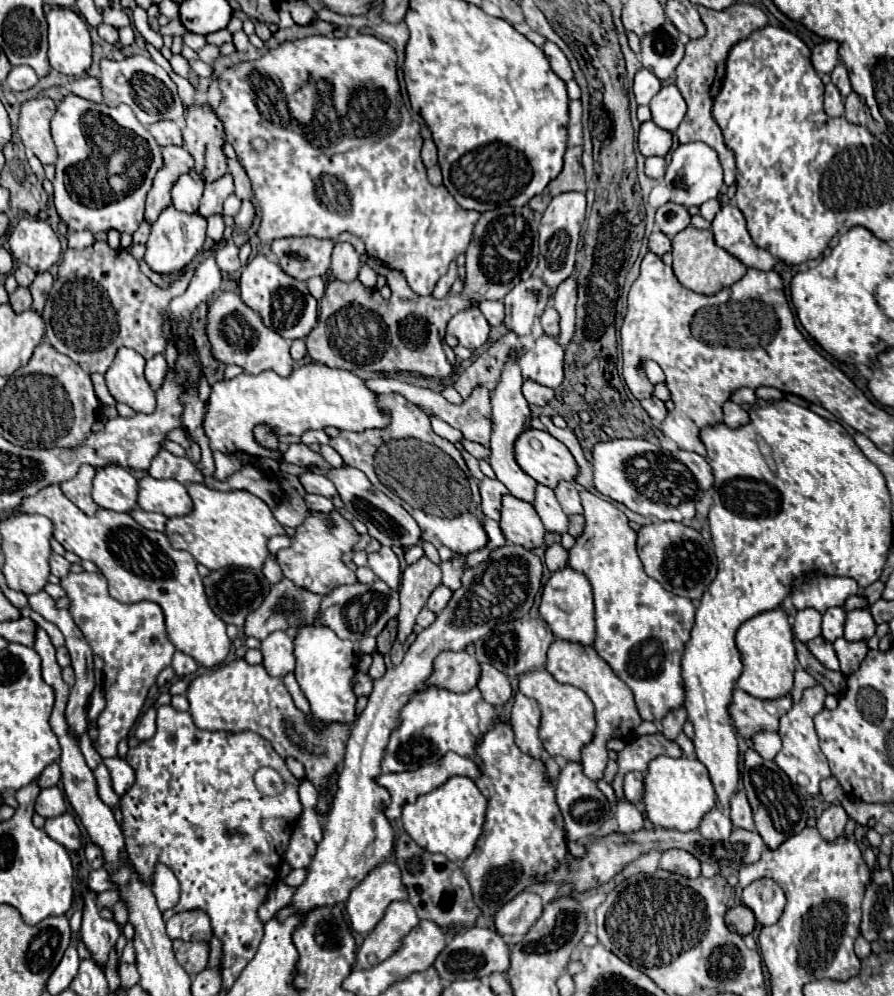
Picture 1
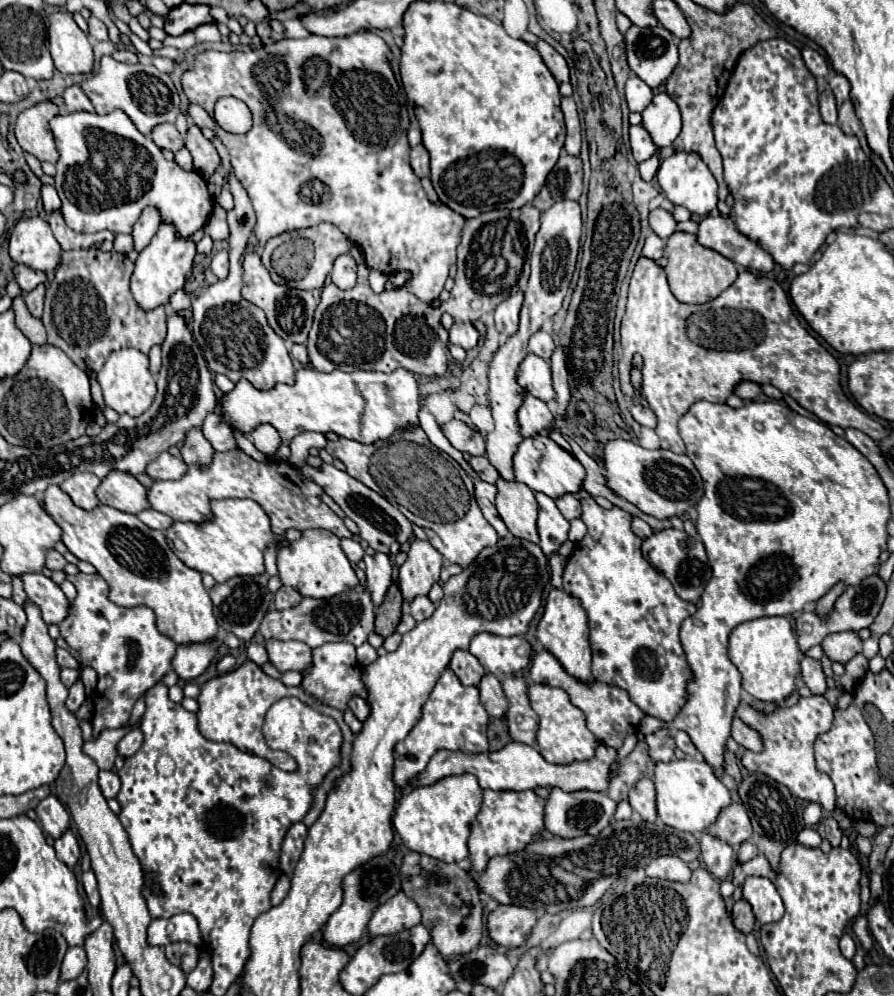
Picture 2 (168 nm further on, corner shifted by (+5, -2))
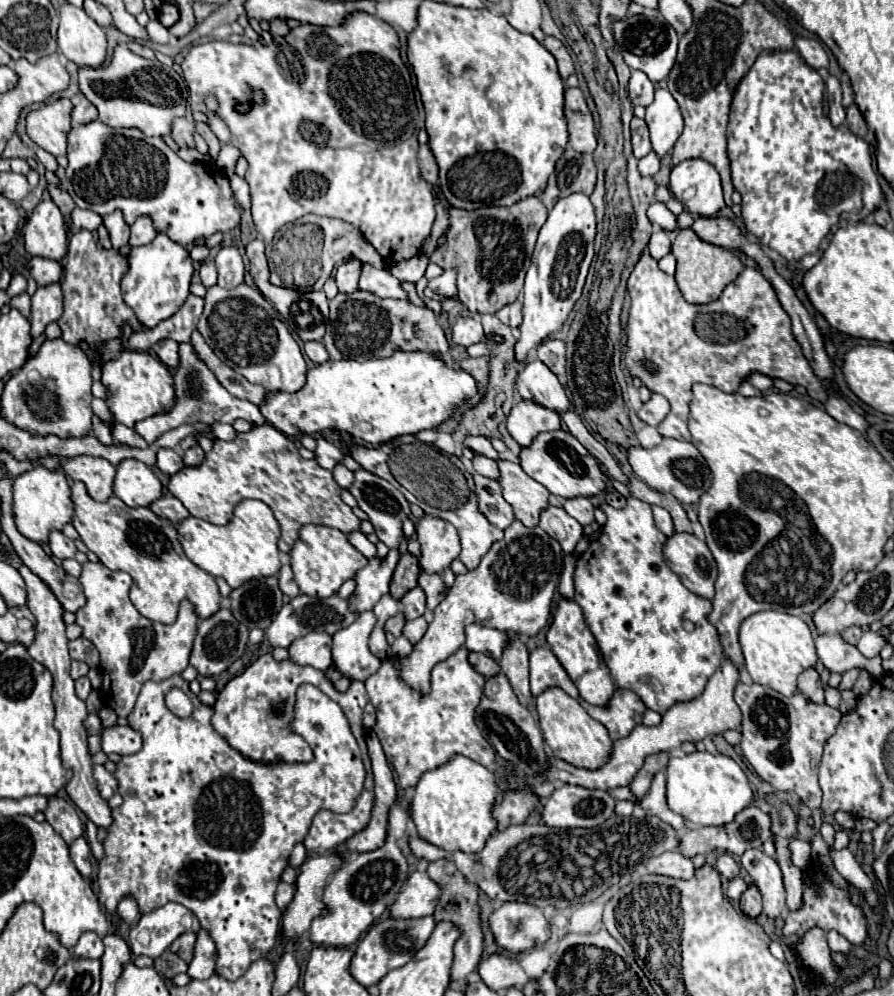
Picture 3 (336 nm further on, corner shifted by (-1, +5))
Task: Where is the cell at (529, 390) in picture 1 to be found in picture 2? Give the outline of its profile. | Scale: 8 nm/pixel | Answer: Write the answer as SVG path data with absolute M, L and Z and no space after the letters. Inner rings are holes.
M528 393L524 395L524 403L518 409L518 421L520 421L522 437L532 437L554 425L554 417L548 405L542 399L536 399L534 395Z

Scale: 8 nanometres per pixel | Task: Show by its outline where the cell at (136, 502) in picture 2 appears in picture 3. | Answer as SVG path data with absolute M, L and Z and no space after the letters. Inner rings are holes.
M122 460L116 468L114 494L128 506L150 506L162 496L158 476L140 460Z

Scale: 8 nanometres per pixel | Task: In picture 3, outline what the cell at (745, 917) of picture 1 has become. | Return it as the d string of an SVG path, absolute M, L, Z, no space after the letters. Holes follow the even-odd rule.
M750 884L750 886L746 888L746 892L742 894L742 898L740 898L740 908L742 908L742 912L744 912L746 916L750 916L750 918L758 918L758 914L762 912L762 894L760 894L760 890L758 890L754 884Z

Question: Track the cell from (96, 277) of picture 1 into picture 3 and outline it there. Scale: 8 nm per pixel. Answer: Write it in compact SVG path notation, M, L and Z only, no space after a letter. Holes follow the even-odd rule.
M80 230L72 236L68 244L66 270L60 280L64 292L64 314L58 320L62 328L62 338L68 344L78 344L80 340L84 340L90 344L90 348L96 348L98 342L120 336L122 322L128 322L132 330L144 330L134 312L124 304L120 294L120 280L126 270L126 256L120 256L114 248L104 250L92 232Z

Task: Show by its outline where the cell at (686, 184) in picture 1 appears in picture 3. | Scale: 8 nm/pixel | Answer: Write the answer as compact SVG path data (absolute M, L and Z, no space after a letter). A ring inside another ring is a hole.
M692 158L674 166L670 174L670 190L692 214L714 216L724 208L720 176L706 160Z

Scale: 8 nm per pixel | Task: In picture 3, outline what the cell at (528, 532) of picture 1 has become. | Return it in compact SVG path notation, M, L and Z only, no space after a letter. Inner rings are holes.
M500 460L498 468L504 500L514 508L516 518L528 528L538 526L540 512L550 506L548 502L550 492L534 478L526 476L518 462Z

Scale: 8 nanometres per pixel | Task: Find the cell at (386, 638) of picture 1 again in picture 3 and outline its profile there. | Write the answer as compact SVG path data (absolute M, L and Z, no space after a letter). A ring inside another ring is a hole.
M410 552L402 554L396 570L394 570L394 578L390 584L390 594L400 600L408 590L412 590L418 584L418 574L420 574L420 564L418 558L412 556Z

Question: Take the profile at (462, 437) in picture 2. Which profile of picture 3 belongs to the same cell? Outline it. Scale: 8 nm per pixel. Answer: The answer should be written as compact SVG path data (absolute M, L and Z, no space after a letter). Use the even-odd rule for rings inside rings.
M484 436L466 438L466 440L464 440L464 444L466 444L472 452L476 452L476 454L482 454L482 456L486 456L486 458L498 460L498 452L496 452L496 450L494 450L494 446L490 444L490 440L488 440L488 438L484 438Z

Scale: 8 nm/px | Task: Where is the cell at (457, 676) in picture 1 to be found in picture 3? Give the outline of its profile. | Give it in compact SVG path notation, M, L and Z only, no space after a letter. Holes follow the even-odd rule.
M470 652L470 664L484 676L484 678L490 678L490 676L496 676L500 672L500 666L496 660L490 660L490 656L486 654L476 654L476 652Z

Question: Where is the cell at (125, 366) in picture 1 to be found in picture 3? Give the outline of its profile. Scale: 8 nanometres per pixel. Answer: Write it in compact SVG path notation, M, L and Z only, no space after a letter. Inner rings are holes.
M124 350L118 360L110 360L102 366L102 384L106 386L106 406L112 412L112 422L134 428L136 422L160 412L170 412L176 402L174 378L170 370L152 354Z

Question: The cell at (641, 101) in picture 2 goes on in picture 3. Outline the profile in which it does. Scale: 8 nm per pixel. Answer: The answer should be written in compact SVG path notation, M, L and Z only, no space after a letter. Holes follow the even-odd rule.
M632 70L632 76L630 76L630 84L628 84L628 90L630 90L630 100L632 104L640 104L640 106L648 106L652 100L654 100L654 84L648 80L648 76L640 70Z

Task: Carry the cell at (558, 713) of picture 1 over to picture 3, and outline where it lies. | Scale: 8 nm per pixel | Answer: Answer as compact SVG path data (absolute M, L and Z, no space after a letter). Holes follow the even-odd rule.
M548 688L536 698L536 710L538 710L544 742L552 750L554 758L586 770L598 770L602 768L602 764L606 764L612 752L612 740L608 736L608 730L600 722L596 722L580 706L578 700L574 700L560 688Z

